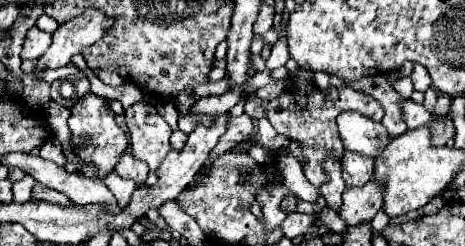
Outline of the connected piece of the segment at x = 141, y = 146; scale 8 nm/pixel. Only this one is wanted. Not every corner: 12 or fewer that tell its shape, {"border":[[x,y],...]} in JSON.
{"border":[[145,101],[125,109],[131,153],[149,187],[171,149],[171,127]]}

